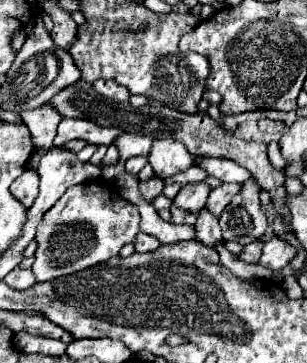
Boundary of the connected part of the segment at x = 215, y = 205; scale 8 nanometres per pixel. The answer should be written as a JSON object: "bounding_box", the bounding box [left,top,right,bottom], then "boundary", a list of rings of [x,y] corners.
{"bounding_box":[205,182,241,216],"boundary":[[[223,182],[221,186],[217,186],[217,188],[211,190],[205,206],[219,216],[219,214],[223,212],[223,208],[231,202],[231,198],[233,198],[239,190],[241,190],[241,184],[227,184],[227,182]]]}

